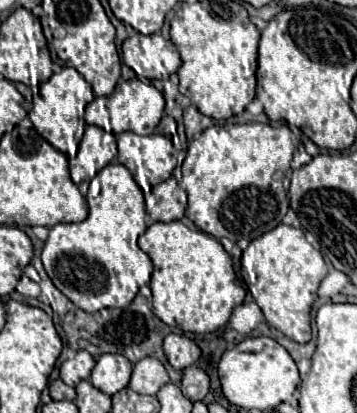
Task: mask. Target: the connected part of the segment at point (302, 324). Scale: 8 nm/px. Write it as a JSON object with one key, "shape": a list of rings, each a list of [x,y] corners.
{"shape":[[[280,223],[274,231],[260,235],[246,247],[246,251],[242,251],[241,278],[262,309],[266,321],[270,327],[298,343],[310,341],[310,311],[318,297],[318,285],[326,273],[324,257],[306,241],[306,235],[292,225]]]}

